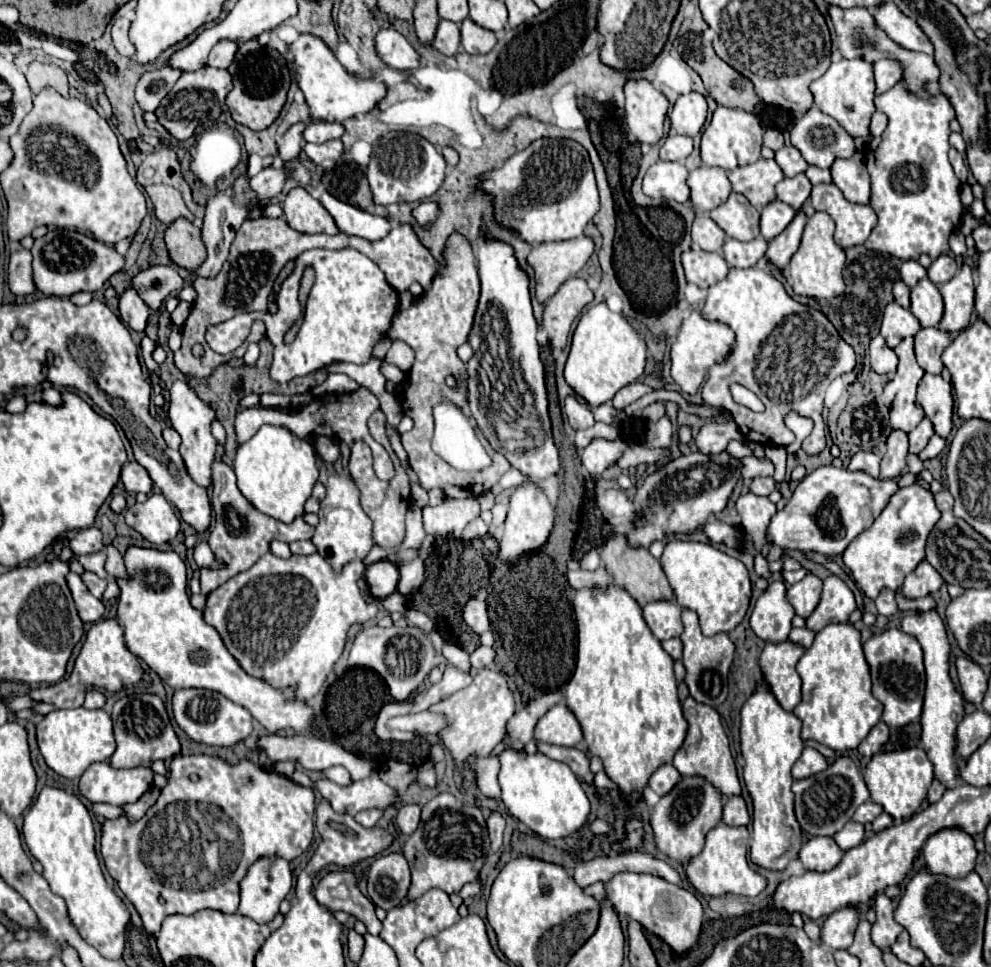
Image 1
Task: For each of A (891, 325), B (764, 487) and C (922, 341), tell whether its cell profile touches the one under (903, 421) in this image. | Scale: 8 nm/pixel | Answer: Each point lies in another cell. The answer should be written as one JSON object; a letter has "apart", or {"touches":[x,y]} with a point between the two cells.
{"A":{"touches":[903,339]},"B":"apart","C":{"touches":[915,357]}}

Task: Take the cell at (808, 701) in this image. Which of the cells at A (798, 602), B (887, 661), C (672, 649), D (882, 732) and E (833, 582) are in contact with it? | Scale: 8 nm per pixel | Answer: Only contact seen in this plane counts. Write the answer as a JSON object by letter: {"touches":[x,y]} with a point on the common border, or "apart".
{"A":"apart","B":{"touches":[871,682]},"C":"apart","D":{"touches":[866,736]},"E":{"touches":[830,624]}}

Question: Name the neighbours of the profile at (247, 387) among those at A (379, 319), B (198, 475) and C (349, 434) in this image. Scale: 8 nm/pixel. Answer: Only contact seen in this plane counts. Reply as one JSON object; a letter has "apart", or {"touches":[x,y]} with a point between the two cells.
{"A":{"touches":[271,365]},"B":{"touches":[204,400]},"C":{"touches":[234,428]}}

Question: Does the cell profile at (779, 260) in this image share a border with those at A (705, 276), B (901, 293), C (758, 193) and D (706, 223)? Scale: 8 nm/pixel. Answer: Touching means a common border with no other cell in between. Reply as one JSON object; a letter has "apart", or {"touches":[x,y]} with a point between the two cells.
{"A":"apart","B":"apart","C":"apart","D":"apart"}

